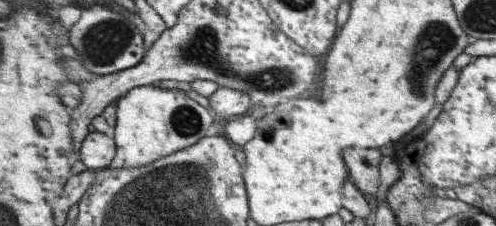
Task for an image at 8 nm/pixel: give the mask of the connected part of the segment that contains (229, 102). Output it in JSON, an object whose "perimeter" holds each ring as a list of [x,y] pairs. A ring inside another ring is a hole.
{"perimeter":[[[221,87],[211,96],[210,103],[219,116],[230,119],[246,114],[252,108],[254,100],[250,93],[244,90]]]}

